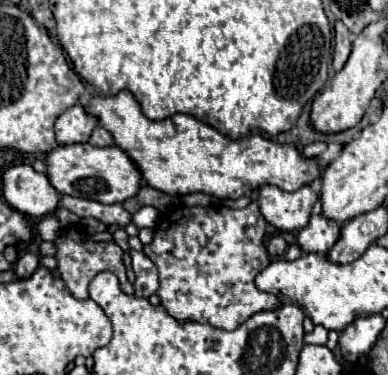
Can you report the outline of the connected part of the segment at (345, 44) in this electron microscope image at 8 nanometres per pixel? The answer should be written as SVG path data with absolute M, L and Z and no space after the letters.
M337 20L335 22L335 52L333 52L333 68L337 72L343 68L349 54L351 54L351 32L341 20Z

